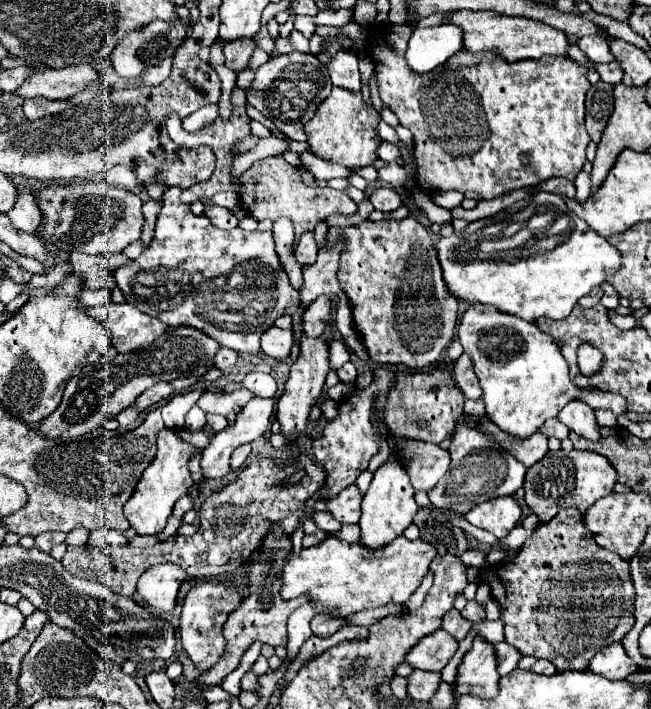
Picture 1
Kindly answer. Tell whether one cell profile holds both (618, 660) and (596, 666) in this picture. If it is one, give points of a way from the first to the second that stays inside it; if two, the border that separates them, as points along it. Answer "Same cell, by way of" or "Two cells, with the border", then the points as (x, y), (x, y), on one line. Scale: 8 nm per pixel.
Same cell, by way of (607, 663)

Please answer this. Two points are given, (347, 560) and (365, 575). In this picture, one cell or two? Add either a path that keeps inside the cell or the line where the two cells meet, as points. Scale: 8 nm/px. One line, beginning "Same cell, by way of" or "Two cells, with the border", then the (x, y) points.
Same cell, by way of (357, 567)

